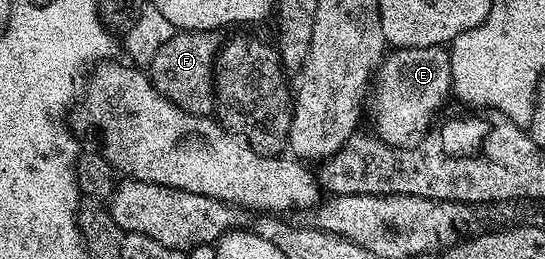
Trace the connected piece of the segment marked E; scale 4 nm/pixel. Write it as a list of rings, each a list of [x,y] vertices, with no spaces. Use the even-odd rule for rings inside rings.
[[[438,45],[392,50],[380,60],[373,73],[373,84],[369,89],[370,128],[385,143],[409,145],[436,124],[435,116],[442,111],[447,96],[452,96],[451,54]]]

